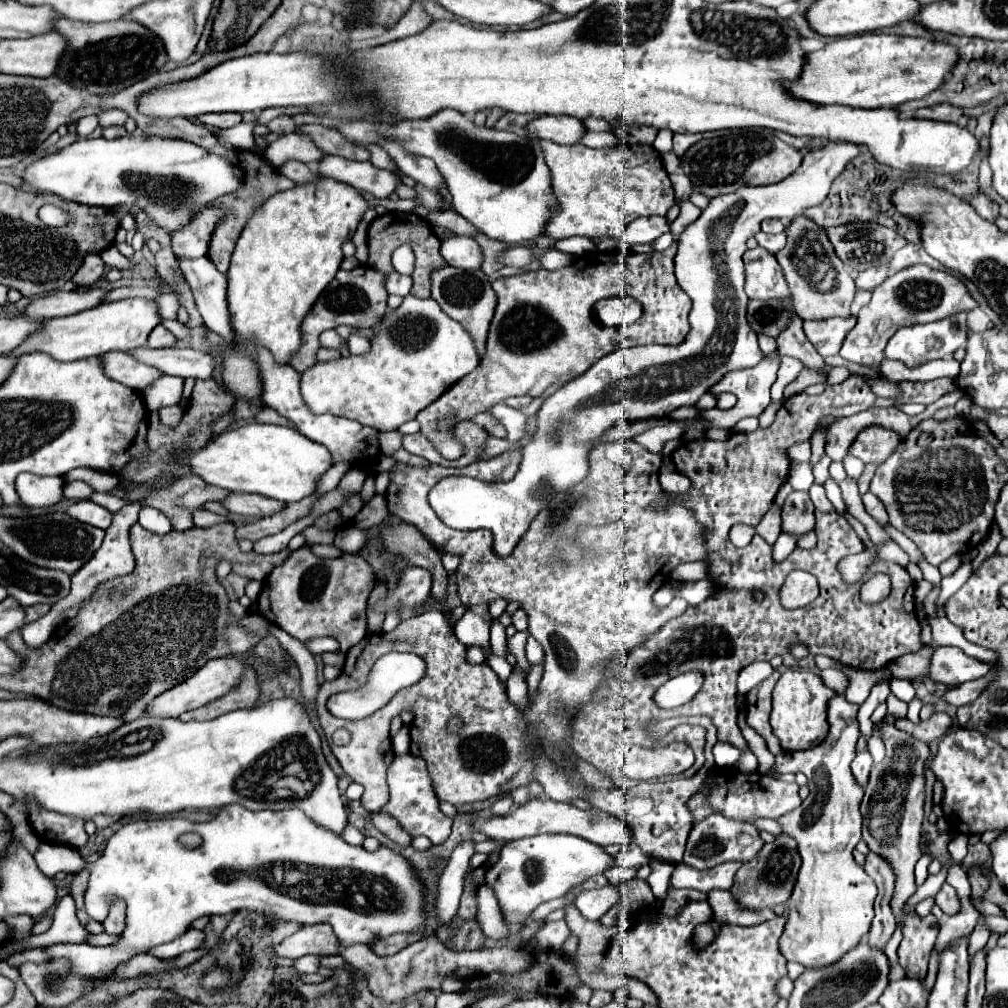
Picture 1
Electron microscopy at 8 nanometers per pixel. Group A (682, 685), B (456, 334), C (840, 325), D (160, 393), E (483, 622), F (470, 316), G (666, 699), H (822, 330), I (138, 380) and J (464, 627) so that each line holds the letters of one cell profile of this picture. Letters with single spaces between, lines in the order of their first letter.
A G
B
C H
D
E J
F
I

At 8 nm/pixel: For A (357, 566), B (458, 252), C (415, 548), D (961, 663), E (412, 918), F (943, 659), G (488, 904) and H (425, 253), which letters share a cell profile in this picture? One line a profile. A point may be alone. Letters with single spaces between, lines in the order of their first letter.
A
B
C
D F
E
G
H

